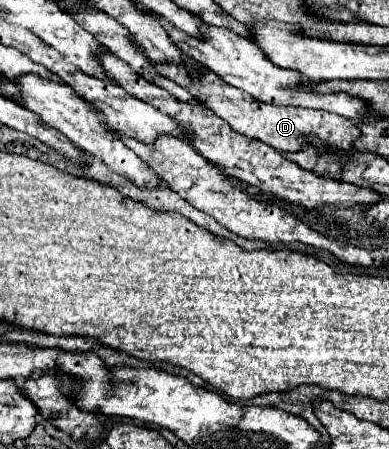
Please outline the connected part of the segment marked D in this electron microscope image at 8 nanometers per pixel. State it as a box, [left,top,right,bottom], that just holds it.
[155,65,361,153]

